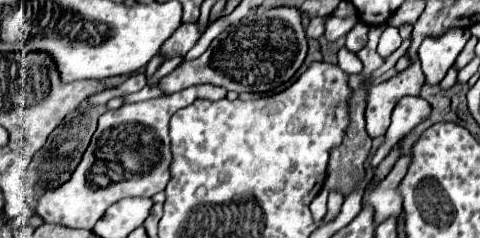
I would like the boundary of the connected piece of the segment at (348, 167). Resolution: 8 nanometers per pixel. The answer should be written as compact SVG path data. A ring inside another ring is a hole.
M374 26L370 28L370 34L368 34L368 44L358 52L358 58L362 60L364 68L360 74L352 74L350 76L350 82L354 82L356 88L354 90L354 96L352 96L352 124L346 132L346 138L344 138L344 144L340 144L340 148L336 152L332 152L330 156L330 164L328 164L328 176L326 176L326 188L328 190L336 190L340 192L342 196L348 196L354 188L358 188L362 184L362 180L366 178L366 168L364 168L364 162L368 158L368 152L370 152L370 136L366 132L366 118L364 118L364 112L366 112L366 96L368 96L368 88L370 88L370 76L376 68L380 68L384 64L384 58L376 52L376 44L378 44L378 36L380 32L386 28L384 26Z

